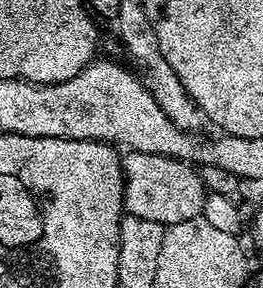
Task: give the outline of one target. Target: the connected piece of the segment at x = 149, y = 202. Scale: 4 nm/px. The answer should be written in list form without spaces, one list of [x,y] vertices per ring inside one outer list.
[[[137,150],[123,155],[122,197],[129,215],[167,228],[182,224],[182,220],[201,217],[205,195],[204,181],[195,165]]]

